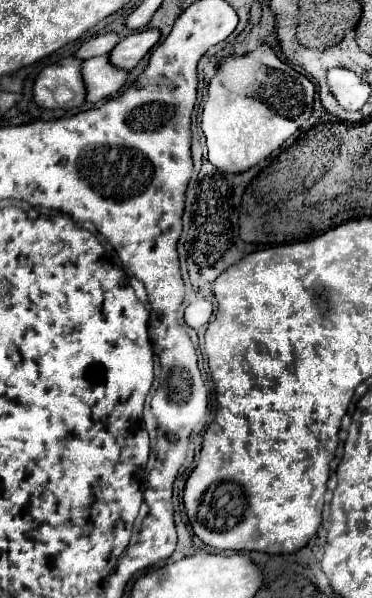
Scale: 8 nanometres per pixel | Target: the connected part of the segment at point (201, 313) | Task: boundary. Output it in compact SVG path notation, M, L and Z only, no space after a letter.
M199 298L199 300L193 300L193 302L185 308L185 316L183 316L183 318L185 318L185 322L187 322L191 328L199 330L201 326L205 326L205 324L209 322L211 312L213 312L211 302L205 300L205 298Z

